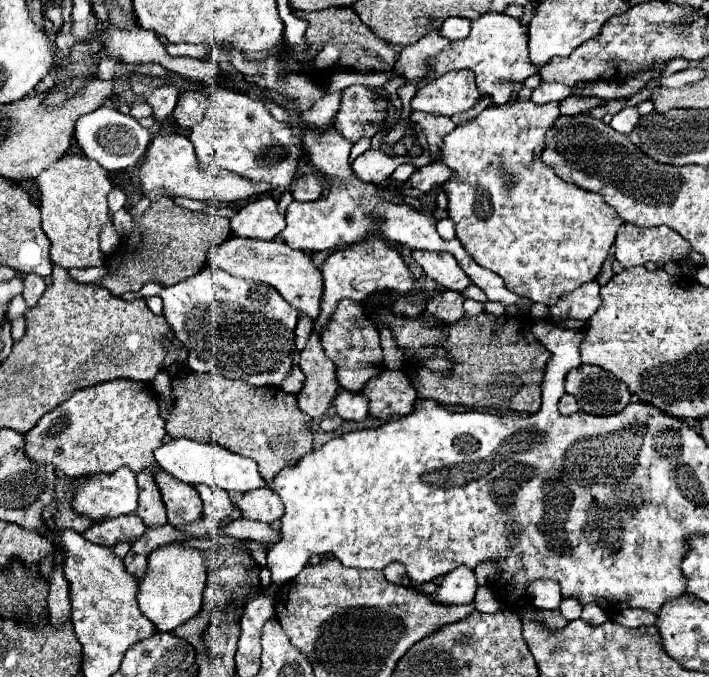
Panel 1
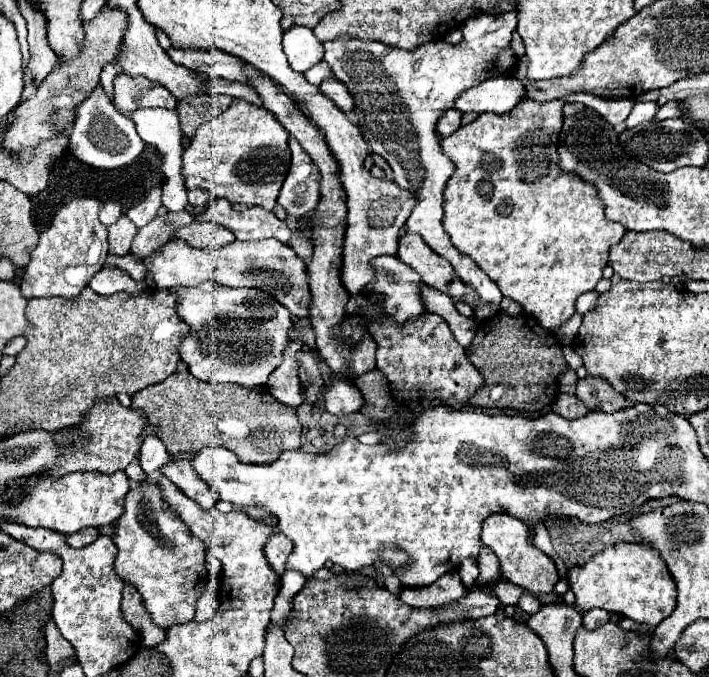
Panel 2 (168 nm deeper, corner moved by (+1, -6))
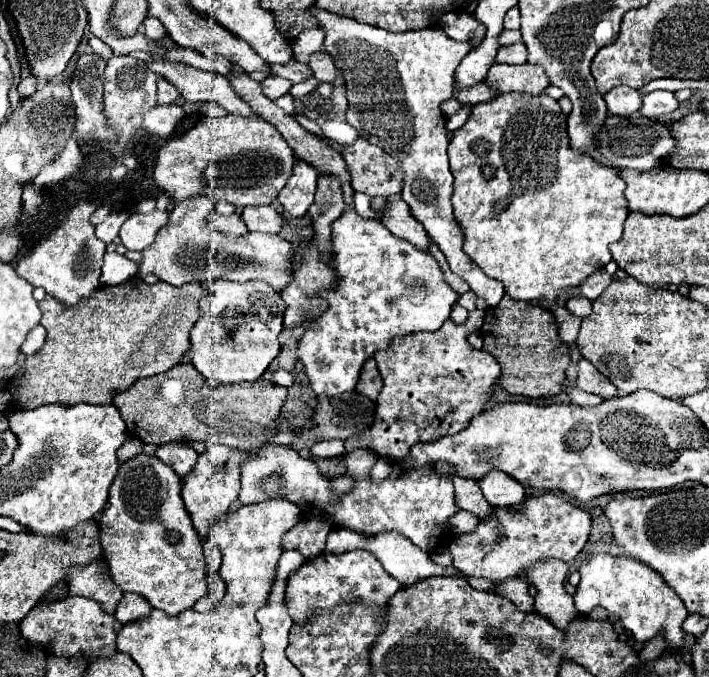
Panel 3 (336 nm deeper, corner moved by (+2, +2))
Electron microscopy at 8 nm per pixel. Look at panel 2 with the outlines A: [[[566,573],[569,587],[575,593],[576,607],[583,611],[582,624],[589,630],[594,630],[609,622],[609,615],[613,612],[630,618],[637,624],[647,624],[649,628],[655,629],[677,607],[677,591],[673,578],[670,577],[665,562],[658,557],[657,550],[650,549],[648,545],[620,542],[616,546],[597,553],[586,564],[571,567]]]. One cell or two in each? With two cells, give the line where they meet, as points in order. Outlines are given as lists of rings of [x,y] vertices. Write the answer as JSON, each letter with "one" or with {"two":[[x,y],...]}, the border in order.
{"A":{"two":[[610,612],[601,607],[593,607],[582,613]]}}

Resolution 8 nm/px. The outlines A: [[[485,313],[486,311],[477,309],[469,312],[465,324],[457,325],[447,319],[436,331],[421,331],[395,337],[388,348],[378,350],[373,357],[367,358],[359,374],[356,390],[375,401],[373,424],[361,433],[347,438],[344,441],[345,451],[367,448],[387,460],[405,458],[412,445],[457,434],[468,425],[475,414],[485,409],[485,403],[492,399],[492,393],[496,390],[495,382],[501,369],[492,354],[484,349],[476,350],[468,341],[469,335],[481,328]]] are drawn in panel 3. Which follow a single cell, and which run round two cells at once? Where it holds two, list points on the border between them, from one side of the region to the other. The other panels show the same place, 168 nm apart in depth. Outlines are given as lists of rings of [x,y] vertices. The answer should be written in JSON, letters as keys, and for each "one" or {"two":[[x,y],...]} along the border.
{"A":{"two":[[373,356],[382,381],[376,401]]}}

